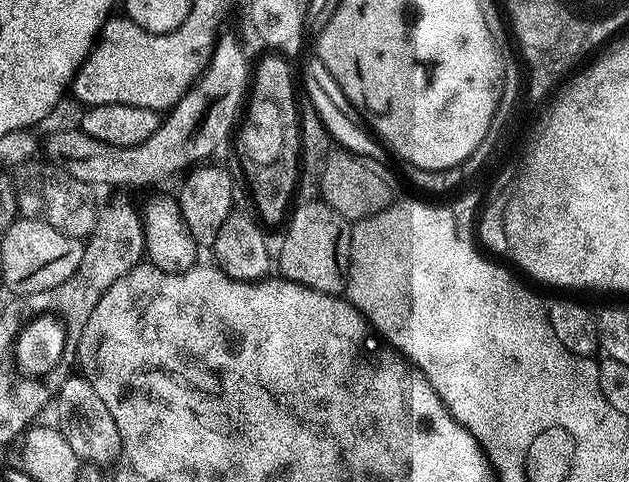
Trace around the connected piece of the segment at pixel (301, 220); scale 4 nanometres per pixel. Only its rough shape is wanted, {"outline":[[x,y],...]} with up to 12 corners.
{"outline":[[325,202],[289,213],[277,267],[287,280],[341,293],[351,225]]}

